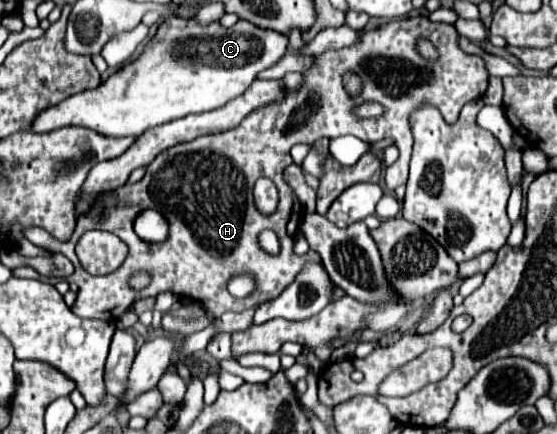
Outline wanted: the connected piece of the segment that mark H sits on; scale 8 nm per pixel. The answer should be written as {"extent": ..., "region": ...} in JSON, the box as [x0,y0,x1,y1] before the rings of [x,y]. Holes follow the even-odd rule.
{"extent":[24,17,488,323],"region":[[[426,17],[394,19],[394,21],[390,21],[390,23],[386,23],[378,29],[370,29],[370,31],[362,33],[362,37],[358,39],[358,45],[350,45],[346,49],[336,49],[336,51],[332,49],[332,51],[326,51],[322,55],[316,55],[314,65],[304,73],[304,83],[298,89],[298,93],[286,91],[286,97],[282,101],[276,101],[274,105],[266,105],[266,107],[250,113],[250,117],[246,117],[246,121],[242,121],[242,125],[238,125],[236,129],[228,129],[228,131],[222,131],[222,133],[216,133],[216,135],[204,135],[204,137],[198,137],[190,143],[180,143],[180,145],[174,145],[174,147],[162,151],[148,165],[146,175],[142,177],[142,181],[138,181],[136,185],[124,185],[122,189],[118,189],[114,193],[100,195],[94,209],[90,213],[78,217],[78,225],[76,225],[76,231],[70,237],[70,241],[60,242],[41,227],[25,229],[24,237],[32,241],[34,245],[42,245],[46,249],[52,249],[56,253],[66,255],[74,263],[76,271],[70,277],[70,281],[74,281],[78,285],[78,299],[76,299],[72,311],[82,319],[102,319],[102,321],[116,323],[116,319],[120,319],[122,313],[128,311],[128,307],[132,305],[134,299],[148,297],[148,295],[158,295],[162,291],[172,291],[176,295],[184,295],[192,301],[198,301],[208,311],[208,317],[212,317],[212,319],[218,319],[226,311],[244,311],[244,309],[254,307],[256,303],[276,299],[290,285],[290,281],[294,281],[294,277],[302,271],[304,263],[320,261],[320,257],[314,255],[314,253],[298,257],[292,251],[294,237],[296,237],[296,231],[298,231],[298,223],[304,215],[304,207],[300,205],[298,197],[294,195],[290,185],[282,179],[284,167],[288,167],[292,163],[292,157],[290,157],[292,145],[296,145],[296,143],[312,145],[316,139],[322,139],[322,137],[334,139],[334,137],[340,137],[340,135],[354,135],[354,137],[364,139],[364,141],[394,137],[396,147],[399,150],[399,158],[385,169],[386,191],[392,193],[396,187],[406,185],[406,181],[408,181],[408,161],[410,161],[410,153],[412,153],[410,113],[414,113],[416,107],[426,103],[426,105],[436,107],[442,113],[442,117],[446,117],[448,123],[454,123],[458,119],[460,109],[464,107],[464,103],[482,97],[488,89],[488,71],[484,67],[484,61],[480,57],[470,57],[470,55],[464,55],[462,51],[458,51],[456,37],[458,37],[458,33],[452,25],[432,23]],[[416,37],[426,37],[438,47],[440,59],[436,63],[428,63],[426,59],[416,55],[416,47],[414,47]],[[348,71],[356,73],[362,79],[362,93],[356,95],[356,97],[350,97],[346,87],[344,87],[344,73],[348,73]],[[366,99],[376,99],[378,103],[382,103],[386,107],[384,119],[356,119],[352,115],[352,109],[356,105],[364,103]],[[260,177],[272,179],[278,187],[278,193],[280,193],[278,209],[272,215],[262,215],[254,207],[252,187],[254,187],[256,179],[260,179]],[[152,207],[156,211],[160,211],[170,223],[168,241],[156,243],[156,245],[142,241],[134,233],[136,215],[142,213],[144,209],[152,209]],[[90,229],[112,231],[116,237],[120,237],[128,245],[128,257],[124,259],[124,263],[112,275],[92,277],[78,263],[78,257],[74,253],[74,245],[82,237],[82,233],[86,233]],[[264,229],[272,229],[272,231],[278,233],[280,243],[282,243],[282,251],[280,251],[278,257],[270,257],[258,247],[256,239],[258,239],[258,233],[264,231]],[[136,271],[150,271],[152,273],[150,285],[146,285],[142,291],[132,289],[130,283],[128,283],[130,275],[136,273]],[[238,273],[250,273],[254,277],[256,291],[250,297],[236,299],[228,293],[226,283],[230,281],[230,277],[234,277]]]}

